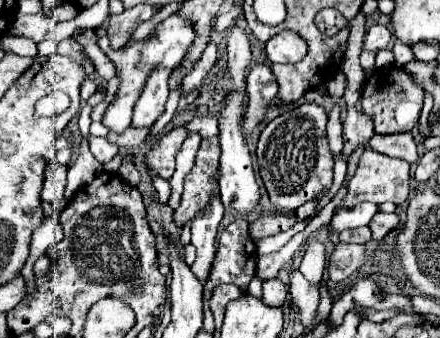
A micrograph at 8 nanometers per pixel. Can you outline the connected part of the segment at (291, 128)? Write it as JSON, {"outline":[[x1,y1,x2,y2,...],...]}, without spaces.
{"outline":[[302,104,280,114,262,130,256,156,262,182,274,206,296,210,304,202,314,200,318,194,330,190,334,158,328,148,326,122,328,116,322,106]]}

